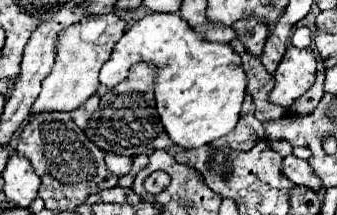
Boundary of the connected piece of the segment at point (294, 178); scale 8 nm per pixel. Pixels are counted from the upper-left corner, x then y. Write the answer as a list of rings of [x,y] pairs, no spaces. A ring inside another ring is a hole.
[[[289,154],[287,158],[283,158],[283,168],[281,170],[295,184],[303,184],[303,186],[307,186],[315,192],[317,192],[317,188],[321,188],[321,182],[313,176],[307,160],[301,160],[301,158]]]

